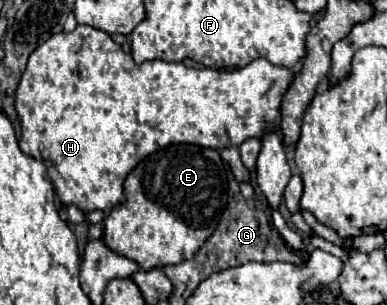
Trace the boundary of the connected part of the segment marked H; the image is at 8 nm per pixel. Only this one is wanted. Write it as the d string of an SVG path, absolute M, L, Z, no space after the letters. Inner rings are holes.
M77 25L75 31L71 33L57 33L53 37L49 37L43 45L39 45L39 49L35 49L35 53L31 53L27 69L21 77L21 83L17 87L17 113L19 113L19 121L21 121L21 151L37 161L41 161L43 165L47 165L49 177L57 197L61 199L63 205L77 205L83 213L91 213L95 209L101 211L109 211L115 205L125 201L123 195L123 181L125 177L131 173L131 169L145 159L147 155L151 155L157 149L163 149L167 145L173 143L191 143L191 145L199 145L199 147L209 147L209 149L223 149L223 147L239 147L245 139L249 137L259 137L259 133L263 133L263 125L275 125L275 129L279 127L279 103L281 97L285 93L285 89L289 87L293 79L293 73L285 67L275 67L271 65L267 59L255 59L253 63L249 63L243 69L235 69L235 71L215 71L215 69L197 69L197 67L187 67L183 63L167 63L161 59L155 61L145 61L143 65L137 65L131 57L131 53L123 53L123 49L111 41L111 37L107 37L105 31L99 31L95 27L87 27L87 25Z

